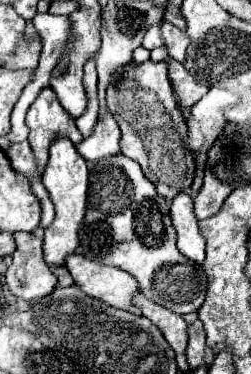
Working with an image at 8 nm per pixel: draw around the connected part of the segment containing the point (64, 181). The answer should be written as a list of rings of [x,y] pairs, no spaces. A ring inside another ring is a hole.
[[[60,135],[58,139],[54,139],[54,143],[50,145],[50,159],[46,163],[42,179],[56,207],[56,217],[52,225],[46,227],[46,235],[44,235],[44,261],[50,267],[64,265],[66,255],[74,253],[80,241],[78,227],[86,213],[86,191],[88,191],[88,167],[86,167],[86,161],[78,155],[74,143],[70,143]]]

